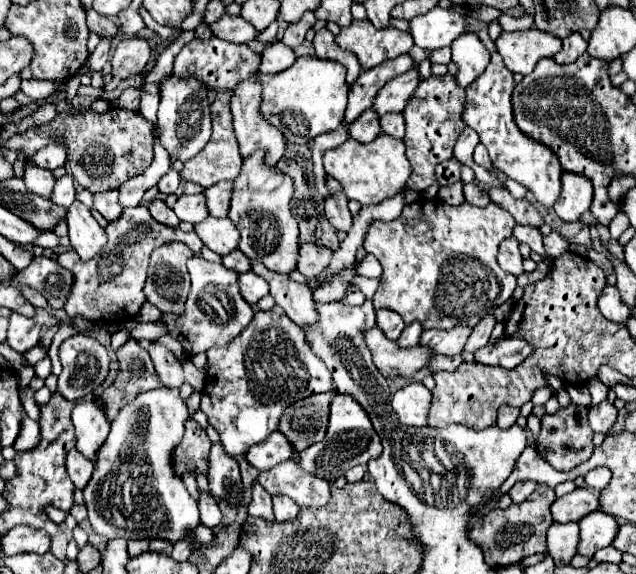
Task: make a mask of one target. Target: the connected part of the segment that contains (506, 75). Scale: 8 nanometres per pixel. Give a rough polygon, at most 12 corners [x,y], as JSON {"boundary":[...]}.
{"boundary":[[494,51],[462,121],[510,179],[552,207],[556,155],[518,131],[512,71]]}

